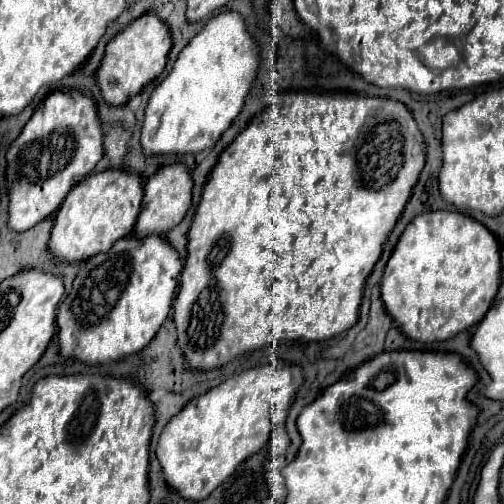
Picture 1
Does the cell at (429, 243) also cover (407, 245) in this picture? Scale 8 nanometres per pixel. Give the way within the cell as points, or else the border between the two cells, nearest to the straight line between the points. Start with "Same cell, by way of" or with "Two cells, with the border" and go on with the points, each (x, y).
Same cell, by way of (408, 249)

